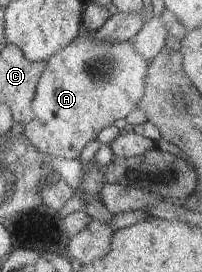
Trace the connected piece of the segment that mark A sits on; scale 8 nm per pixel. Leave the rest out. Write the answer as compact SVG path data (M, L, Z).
M75 38L46 62L32 100L34 117L25 125L22 134L39 152L54 157L79 159L83 148L90 140L97 138L97 134L103 128L119 118L125 118L129 112L137 108L144 93L144 82L149 66L150 62L134 49L132 39L125 42L103 43L96 38L86 42Z

